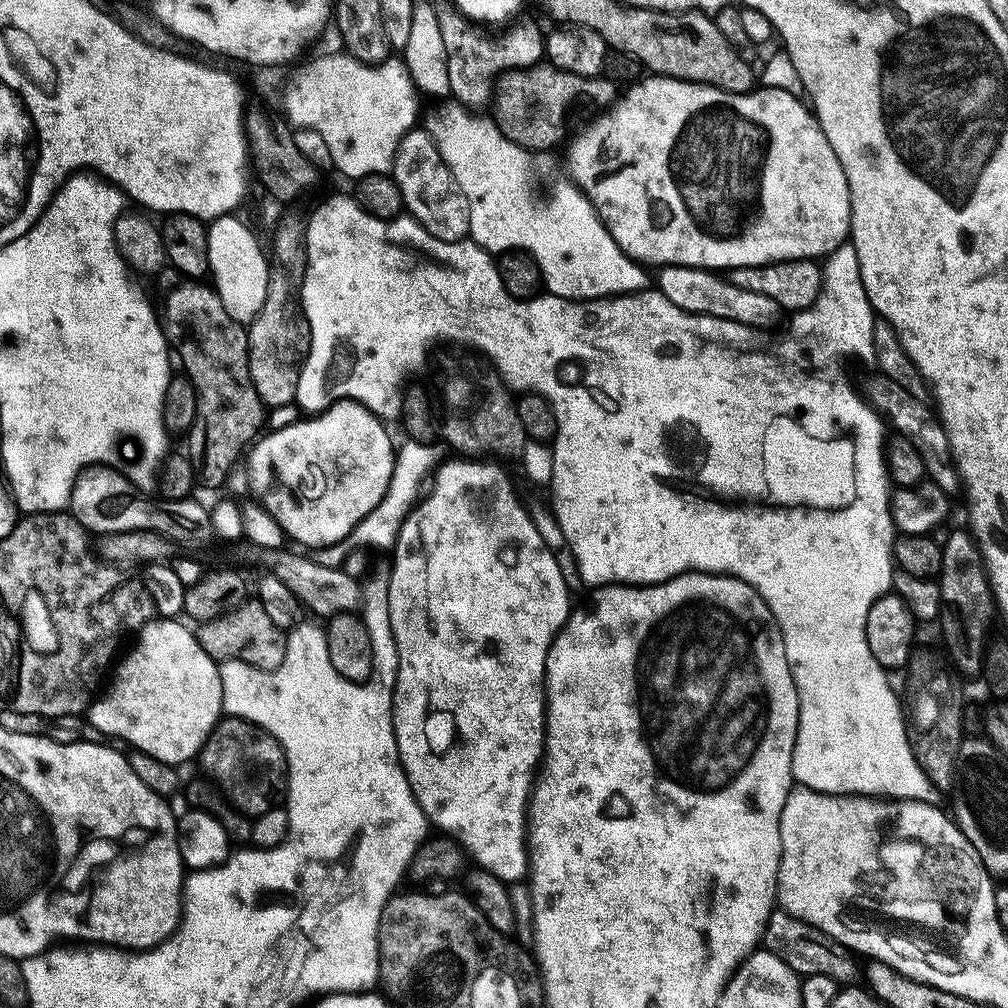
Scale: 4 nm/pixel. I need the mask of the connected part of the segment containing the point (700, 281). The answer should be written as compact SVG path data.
M664 266L659 269L660 284L658 290L674 306L699 316L713 316L723 320L733 320L742 326L769 330L779 322L782 309L774 298L766 298L766 294L754 294L754 290L742 290L734 286L723 275L706 268L678 268Z

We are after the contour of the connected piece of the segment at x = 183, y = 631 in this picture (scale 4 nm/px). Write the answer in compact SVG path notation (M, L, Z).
M153 618L139 629L138 635L135 637L136 645L129 650L124 656L124 661L120 665L115 665L114 671L111 673L112 685L108 689L105 687L100 695L97 695L89 704L86 713L86 719L93 729L96 728L104 736L117 736L120 740L125 740L126 743L132 744L131 746L137 752L145 752L150 754L154 758L158 758L158 762L166 762L173 766L181 766L188 759L199 757L201 748L204 747L204 743L208 740L208 735L212 733L213 728L220 723L222 719L222 709L224 708L224 677L222 675L222 668L217 661L213 660L210 654L206 654L206 650L202 650L200 641L196 639L195 631L190 627L187 628L184 624L179 624L181 621L176 618Z

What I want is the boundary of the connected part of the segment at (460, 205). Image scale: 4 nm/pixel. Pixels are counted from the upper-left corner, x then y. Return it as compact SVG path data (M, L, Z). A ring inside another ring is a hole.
M413 130L405 134L396 151L390 175L402 194L407 215L417 220L434 238L456 242L468 236L470 206L466 194L458 190L454 174L450 174L442 154L427 132Z

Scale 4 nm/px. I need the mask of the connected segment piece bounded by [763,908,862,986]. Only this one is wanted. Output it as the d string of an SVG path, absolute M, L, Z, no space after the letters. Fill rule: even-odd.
M781 908L775 909L764 928L765 949L786 962L799 976L826 976L842 986L854 986L861 979L855 955L817 928L802 922Z

